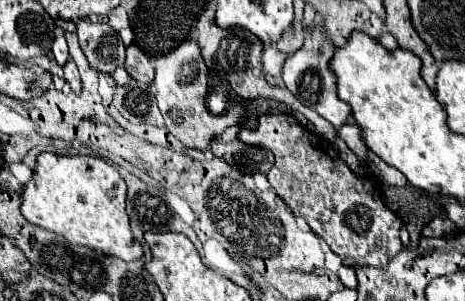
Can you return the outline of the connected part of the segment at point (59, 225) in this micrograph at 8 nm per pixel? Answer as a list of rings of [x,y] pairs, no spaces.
[[[41,153],[37,157],[33,179],[25,185],[21,195],[21,215],[33,225],[65,237],[73,245],[85,245],[123,261],[135,261],[141,259],[143,249],[133,239],[129,217],[125,213],[125,195],[127,187],[119,171],[103,159]]]

